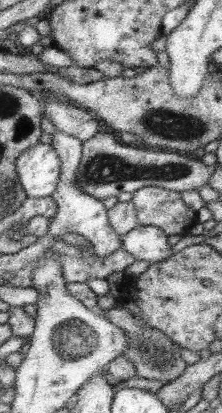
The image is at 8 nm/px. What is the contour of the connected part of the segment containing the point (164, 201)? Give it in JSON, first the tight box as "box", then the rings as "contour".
{"box":[132,186,196,234],"contour":[[[144,186],[132,194],[138,226],[156,226],[164,234],[186,232],[196,222],[196,212],[182,202],[182,192]]]}

